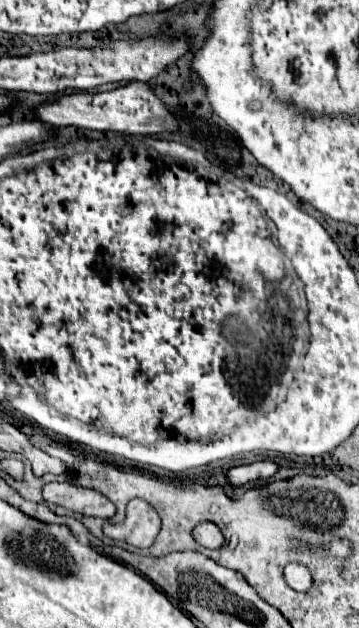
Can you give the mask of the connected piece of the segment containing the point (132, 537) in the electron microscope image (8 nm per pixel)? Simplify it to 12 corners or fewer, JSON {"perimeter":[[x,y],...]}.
{"perimeter":[[142,498],[128,502],[120,524],[104,534],[150,548],[160,532],[158,512]]}

